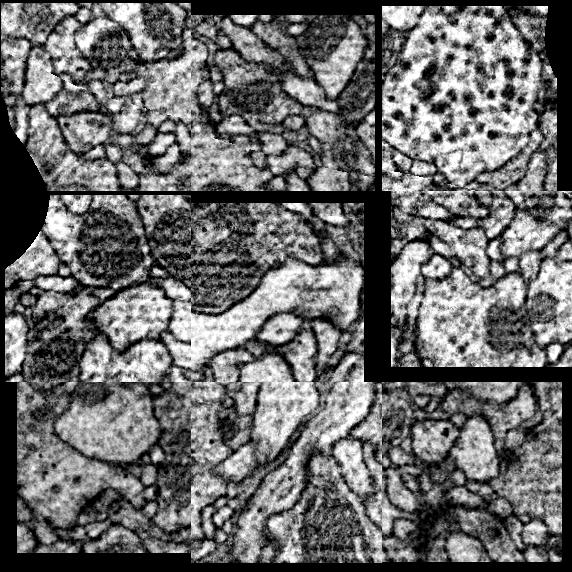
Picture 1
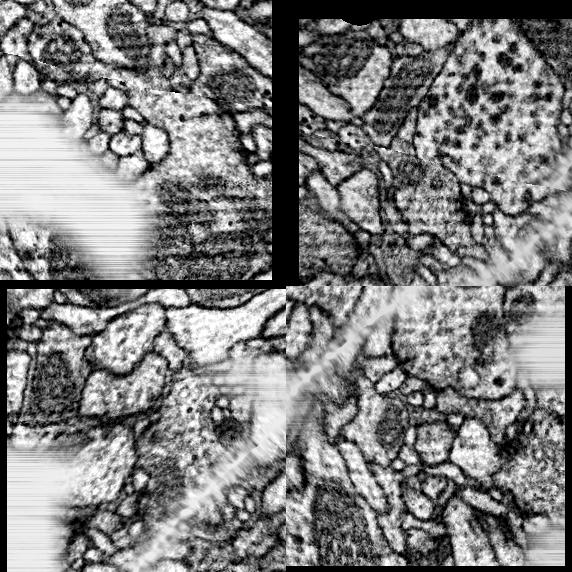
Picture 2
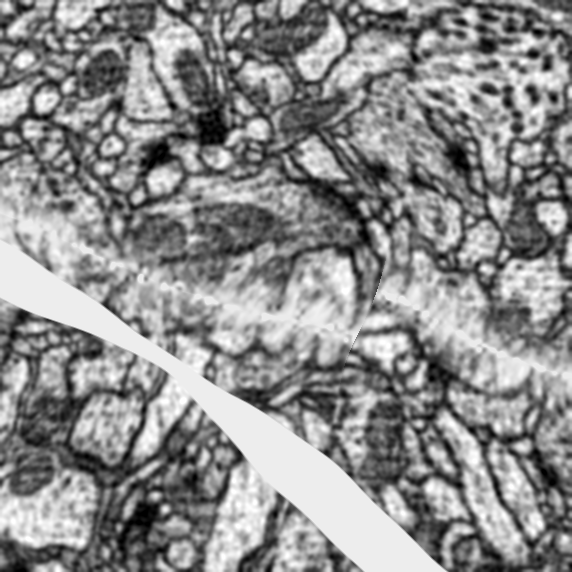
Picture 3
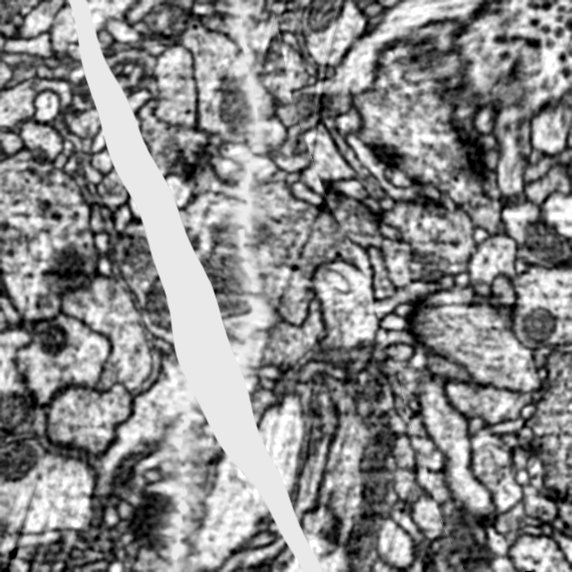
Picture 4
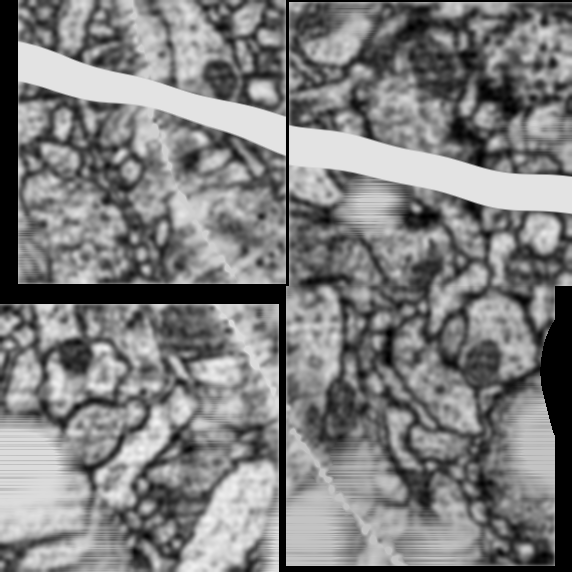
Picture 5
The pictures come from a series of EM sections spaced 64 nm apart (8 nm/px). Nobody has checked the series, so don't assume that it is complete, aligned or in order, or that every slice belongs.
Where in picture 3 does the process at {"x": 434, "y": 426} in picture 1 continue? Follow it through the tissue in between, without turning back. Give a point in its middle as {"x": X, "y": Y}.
{"x": 437, "y": 450}

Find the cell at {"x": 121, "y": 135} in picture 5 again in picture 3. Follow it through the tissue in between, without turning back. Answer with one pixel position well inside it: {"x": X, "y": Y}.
{"x": 80, "y": 116}

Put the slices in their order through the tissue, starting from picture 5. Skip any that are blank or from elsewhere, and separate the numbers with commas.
5, 4, 3, 2, 1

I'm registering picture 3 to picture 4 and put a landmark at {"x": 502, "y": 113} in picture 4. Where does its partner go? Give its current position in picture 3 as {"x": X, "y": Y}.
{"x": 478, "y": 127}

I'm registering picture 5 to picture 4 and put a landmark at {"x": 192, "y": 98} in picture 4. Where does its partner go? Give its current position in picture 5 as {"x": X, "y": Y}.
{"x": 168, "y": 65}

